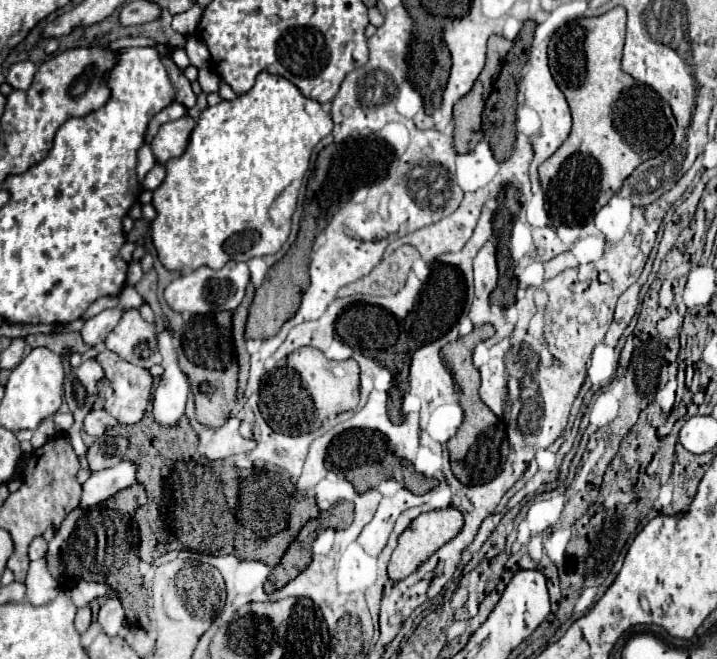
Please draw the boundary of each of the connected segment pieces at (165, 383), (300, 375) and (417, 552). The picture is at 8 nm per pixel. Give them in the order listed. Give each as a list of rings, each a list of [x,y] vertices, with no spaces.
[[[169,331],[159,333],[159,353],[163,357],[161,367],[165,371],[153,393],[153,415],[159,425],[177,425],[185,413],[189,381],[177,365],[177,355]]]
[[[315,347],[293,351],[285,365],[275,367],[261,387],[259,411],[263,419],[285,435],[305,435],[321,427],[333,415],[355,409],[359,403],[359,365],[353,359],[331,361]]]
[[[445,507],[445,509],[435,509],[435,511],[427,511],[421,513],[421,517],[413,519],[411,525],[405,529],[405,533],[401,533],[397,547],[391,555],[389,567],[387,567],[387,575],[391,581],[401,581],[405,579],[409,573],[413,573],[423,561],[427,561],[441,545],[445,545],[447,541],[451,541],[459,529],[463,527],[463,513],[453,509],[453,507]]]

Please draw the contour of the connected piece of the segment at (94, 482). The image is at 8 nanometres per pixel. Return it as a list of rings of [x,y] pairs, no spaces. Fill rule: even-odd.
[[[121,461],[119,465],[103,471],[91,473],[91,477],[83,483],[83,493],[79,499],[79,511],[87,511],[93,505],[99,505],[111,499],[121,489],[135,485],[135,463]]]

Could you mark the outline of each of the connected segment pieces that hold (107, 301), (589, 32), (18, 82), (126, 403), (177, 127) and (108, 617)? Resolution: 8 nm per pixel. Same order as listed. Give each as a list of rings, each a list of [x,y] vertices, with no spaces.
[[[101,297],[101,299],[97,299],[97,301],[83,313],[83,319],[89,319],[89,317],[93,317],[93,315],[105,311],[105,309],[117,307],[117,305],[119,305],[119,297]]]
[[[613,7],[599,17],[575,19],[563,25],[549,41],[549,67],[557,87],[569,101],[573,117],[573,127],[565,143],[539,167],[539,179],[553,225],[577,225],[591,219],[603,205],[609,203],[639,163],[661,153],[673,139],[673,113],[669,103],[665,103],[649,85],[635,81],[621,69],[625,19],[625,9]]]
[[[23,61],[23,63],[15,63],[9,67],[5,81],[13,87],[13,89],[27,89],[33,81],[37,67],[31,61]]]
[[[109,349],[101,351],[95,359],[101,363],[107,381],[113,387],[113,395],[105,401],[105,411],[119,423],[141,421],[151,397],[151,373],[137,365],[129,365],[129,361],[117,357],[117,353]]]
[[[189,115],[161,125],[159,133],[151,141],[151,149],[153,149],[155,159],[159,163],[165,163],[171,157],[183,155],[193,127],[195,127],[195,119]]]
[[[107,599],[101,609],[99,609],[99,625],[101,629],[107,633],[107,635],[117,635],[121,625],[123,625],[123,617],[125,617],[125,611],[121,607],[121,601],[119,599]]]

